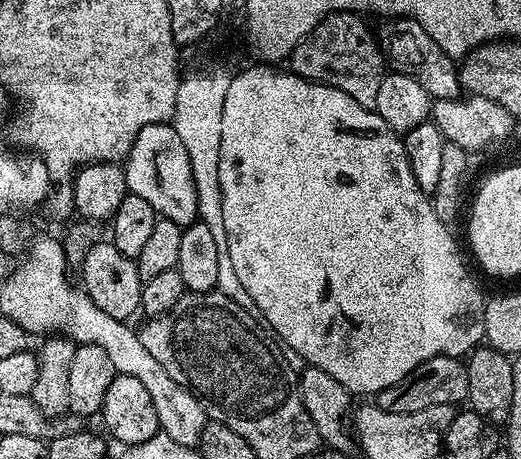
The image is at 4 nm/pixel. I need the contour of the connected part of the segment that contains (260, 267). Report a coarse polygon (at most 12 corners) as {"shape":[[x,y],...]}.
{"shape":[[235,72],[222,218],[271,334],[352,397],[481,346],[403,138]]}

